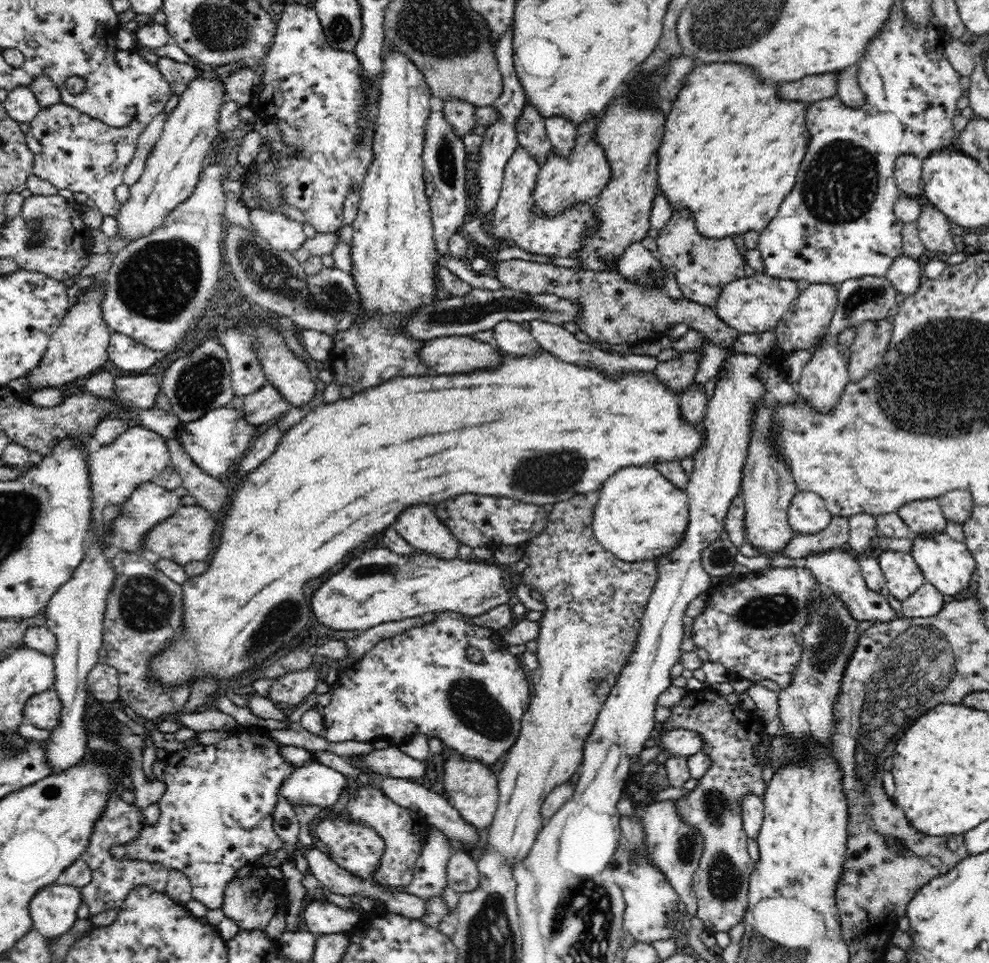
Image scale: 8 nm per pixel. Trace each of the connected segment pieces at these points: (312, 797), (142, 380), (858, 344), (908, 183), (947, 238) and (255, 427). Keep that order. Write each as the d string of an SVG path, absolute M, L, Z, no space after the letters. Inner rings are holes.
M309 762L290 775L279 792L294 808L314 805L323 809L336 804L342 788L346 787L353 788L353 783L340 772Z
M121 373L115 377L115 387L119 404L125 408L153 409L161 388L163 377L158 375Z
M869 320L855 327L856 336L849 346L848 373L850 382L858 382L882 361L892 338L892 323Z
M900 154L894 162L897 187L905 196L914 196L922 189L923 159L915 154Z
M933 206L923 207L917 218L918 231L924 247L939 258L945 259L957 253L953 242L952 228L948 224L948 218L944 213Z
M243 406L220 407L204 413L195 421L180 426L178 440L194 461L194 464L214 478L226 476L232 464L238 464L245 454L254 446L256 439L266 432L266 424L252 424L247 420Z

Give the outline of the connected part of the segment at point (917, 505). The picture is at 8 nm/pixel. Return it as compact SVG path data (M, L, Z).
M937 498L910 502L902 506L898 516L909 526L912 534L945 532L947 521Z

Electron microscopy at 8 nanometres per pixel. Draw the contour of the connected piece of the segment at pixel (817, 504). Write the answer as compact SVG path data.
M798 491L791 502L789 524L796 534L816 533L830 524L832 516L822 497L813 492Z

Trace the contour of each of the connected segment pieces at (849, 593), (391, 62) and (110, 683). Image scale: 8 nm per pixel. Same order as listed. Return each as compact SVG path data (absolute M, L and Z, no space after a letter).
M845 547L830 548L822 552L812 552L804 556L801 565L810 569L812 574L822 586L830 588L843 601L850 614L857 620L870 620L870 622L890 622L898 617L898 613L892 610L889 598L868 589L864 575L861 573L859 560L854 557L849 549Z
M395 46L383 51L383 66L378 80L378 98L374 116L372 153L374 158L366 170L360 184L360 202L355 221L352 222L352 264L358 293L362 297L363 308L371 312L363 323L340 331L333 336L334 346L327 367L333 372L337 382L349 384L355 392L372 388L394 376L422 376L428 374L426 366L418 360L418 350L424 341L400 335L396 324L400 324L400 314L408 314L416 308L432 305L436 300L437 285L435 263L439 255L435 248L433 220L431 219L430 196L426 193L424 180L425 130L430 110L431 88L420 69Z
M98 663L89 672L87 688L94 698L104 702L116 701L119 698L119 672L112 666Z

